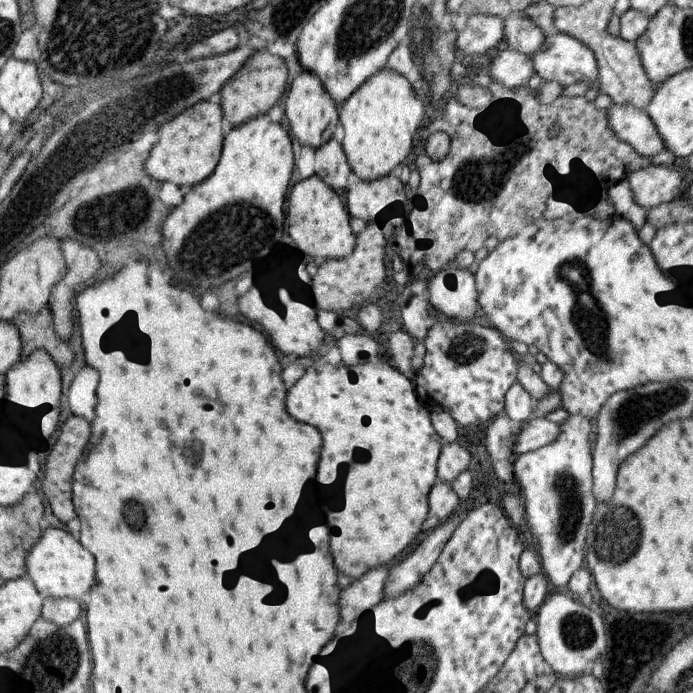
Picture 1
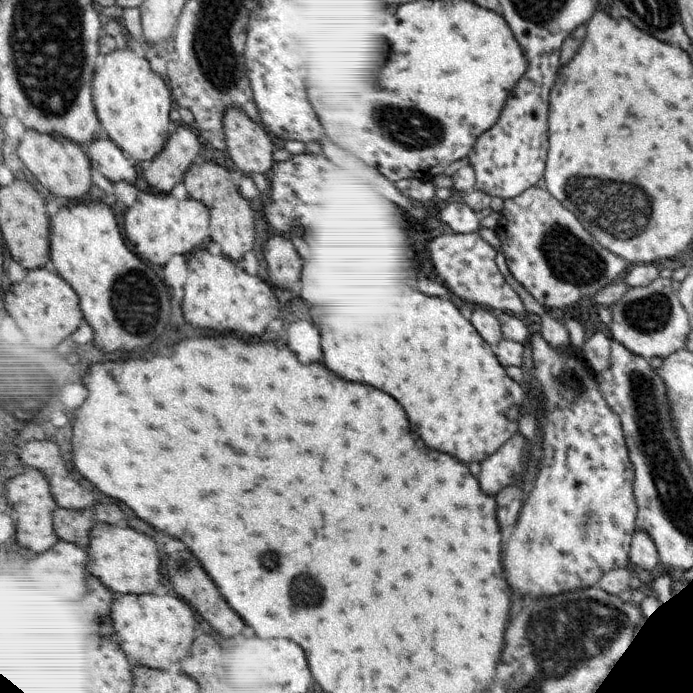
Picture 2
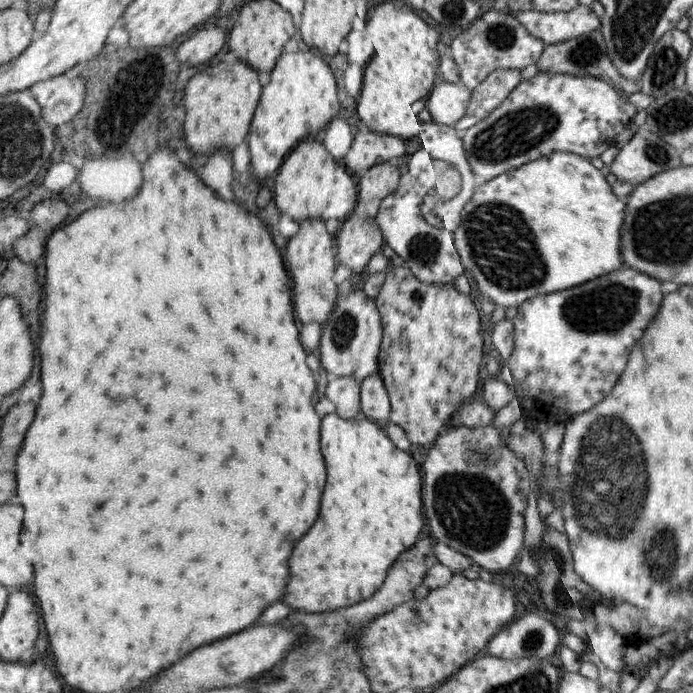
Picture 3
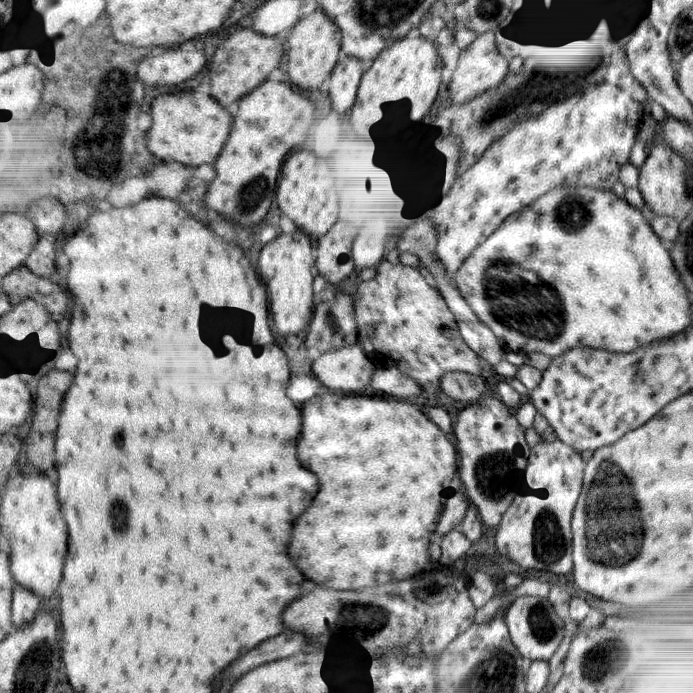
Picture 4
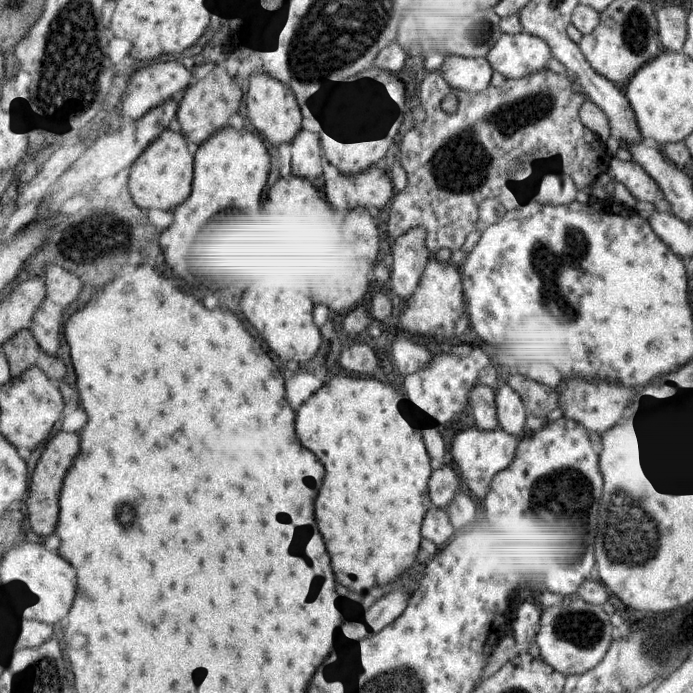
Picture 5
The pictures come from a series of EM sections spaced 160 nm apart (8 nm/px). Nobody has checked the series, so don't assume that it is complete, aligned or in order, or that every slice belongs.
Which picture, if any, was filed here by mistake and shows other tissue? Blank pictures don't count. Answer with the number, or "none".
none

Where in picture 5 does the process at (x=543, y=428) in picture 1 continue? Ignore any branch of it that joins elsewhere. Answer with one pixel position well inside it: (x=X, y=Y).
(x=481, y=455)

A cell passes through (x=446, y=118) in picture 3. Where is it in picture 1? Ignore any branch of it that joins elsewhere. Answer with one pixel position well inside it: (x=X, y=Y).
(x=511, y=68)

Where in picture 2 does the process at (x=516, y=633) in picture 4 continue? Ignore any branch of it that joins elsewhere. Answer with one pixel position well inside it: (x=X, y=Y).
(x=651, y=321)

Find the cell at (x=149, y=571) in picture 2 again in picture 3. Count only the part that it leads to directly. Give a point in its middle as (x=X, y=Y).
(x=0, y=348)

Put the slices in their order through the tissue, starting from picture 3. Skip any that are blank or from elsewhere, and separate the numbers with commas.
3, 4, 2, 5, 1

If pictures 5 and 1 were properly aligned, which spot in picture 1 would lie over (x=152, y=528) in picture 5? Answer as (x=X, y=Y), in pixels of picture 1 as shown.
(x=157, y=508)

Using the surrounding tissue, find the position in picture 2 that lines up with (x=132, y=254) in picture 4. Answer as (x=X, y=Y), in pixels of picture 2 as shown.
(x=100, y=421)

